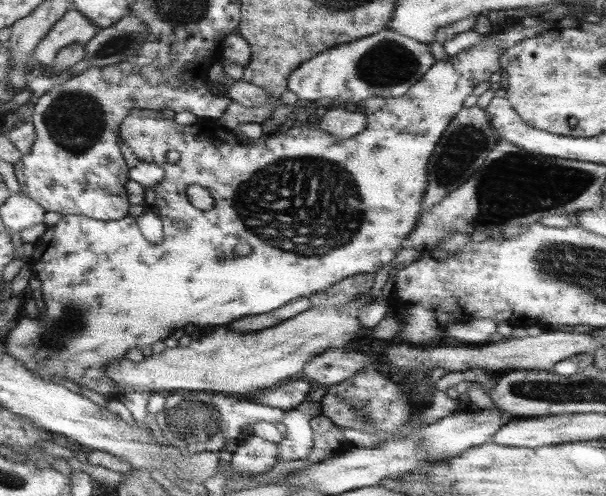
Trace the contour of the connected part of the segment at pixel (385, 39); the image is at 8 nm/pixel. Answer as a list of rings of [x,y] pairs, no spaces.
[[[386,29],[327,50],[305,62],[290,76],[288,90],[301,100],[309,100],[319,107],[334,100],[343,106],[344,102],[349,101],[357,105],[370,96],[397,98],[421,81],[435,62],[427,43]]]

